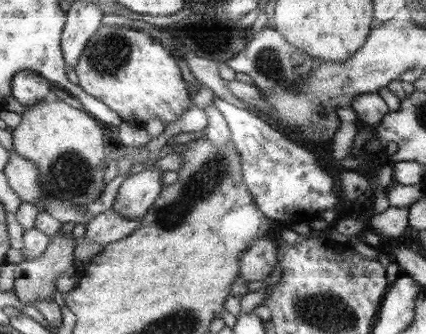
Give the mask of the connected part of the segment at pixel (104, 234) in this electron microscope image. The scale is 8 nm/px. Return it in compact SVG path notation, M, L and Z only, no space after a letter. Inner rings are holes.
M113 209L101 212L86 224L85 235L77 239L77 244L85 241L106 245L125 239L136 230L141 219L142 216L139 218L119 216Z

